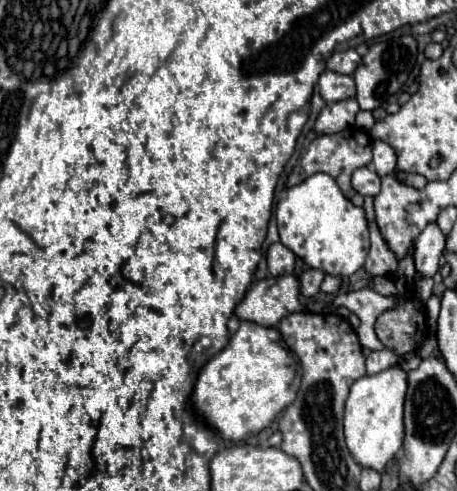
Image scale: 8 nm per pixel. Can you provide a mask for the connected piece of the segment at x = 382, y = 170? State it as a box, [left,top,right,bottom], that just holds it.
[373,141,397,177]

